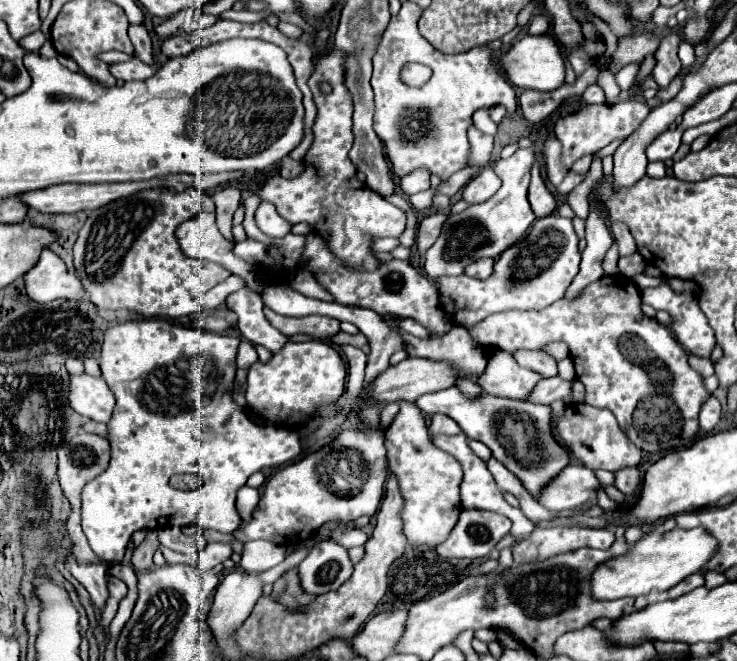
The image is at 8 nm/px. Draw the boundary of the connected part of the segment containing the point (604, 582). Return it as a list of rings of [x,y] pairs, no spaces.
[[[674,528],[666,534],[648,532],[636,544],[632,544],[628,554],[616,556],[616,558],[600,564],[592,572],[592,576],[590,576],[592,598],[616,600],[616,598],[626,598],[626,596],[630,596],[630,598],[646,596],[652,590],[664,592],[672,586],[676,586],[686,576],[700,572],[700,568],[708,562],[708,558],[712,558],[714,550],[716,550],[716,540],[700,528],[694,528],[694,530]]]

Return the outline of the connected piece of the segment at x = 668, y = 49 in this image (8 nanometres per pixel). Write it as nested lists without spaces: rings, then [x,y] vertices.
[[[676,34],[676,36],[672,36],[672,44],[660,44],[658,52],[654,52],[656,66],[652,70],[652,78],[658,82],[660,88],[666,88],[682,68],[680,58],[678,58],[680,40],[682,40],[680,34]]]

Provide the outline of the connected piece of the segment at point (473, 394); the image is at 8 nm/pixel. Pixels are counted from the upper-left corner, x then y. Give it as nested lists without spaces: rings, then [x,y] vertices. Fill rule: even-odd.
[[[460,378],[460,380],[456,380],[456,388],[460,388],[460,392],[466,398],[480,398],[480,396],[484,396],[484,390],[472,378]]]

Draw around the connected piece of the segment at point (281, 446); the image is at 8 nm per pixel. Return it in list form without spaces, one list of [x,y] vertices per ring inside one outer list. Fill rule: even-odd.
[[[145,318],[136,321],[124,322],[124,324],[116,324],[112,328],[106,330],[104,334],[104,344],[102,344],[102,354],[100,354],[100,368],[102,368],[102,376],[106,380],[106,384],[110,386],[110,390],[116,396],[116,408],[112,414],[112,420],[108,422],[108,434],[110,434],[110,446],[112,446],[112,458],[110,458],[110,466],[108,470],[104,470],[100,476],[96,476],[92,482],[86,484],[86,488],[82,490],[82,530],[88,538],[90,548],[96,552],[98,558],[108,560],[108,562],[120,562],[124,552],[126,552],[126,544],[130,540],[130,536],[140,530],[140,528],[166,528],[166,526],[188,526],[188,524],[198,524],[202,530],[216,530],[216,532],[234,532],[242,518],[234,506],[236,502],[236,492],[238,488],[242,488],[246,484],[246,480],[264,468],[278,468],[290,460],[294,460],[300,452],[300,438],[292,432],[290,428],[284,426],[272,426],[272,430],[266,430],[260,424],[254,424],[246,412],[242,408],[238,408],[232,398],[232,382],[234,382],[234,374],[236,374],[236,348],[238,348],[240,340],[232,338],[232,336],[224,336],[224,334],[214,334],[214,332],[206,332],[206,330],[198,328],[186,328],[172,324],[166,319]],[[174,474],[198,474],[202,478],[202,488],[198,490],[170,490],[168,480]]]

